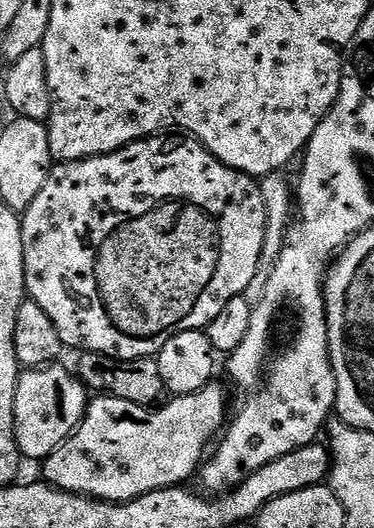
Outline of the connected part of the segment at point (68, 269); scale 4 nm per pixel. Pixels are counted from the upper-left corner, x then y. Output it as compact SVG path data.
M190 135L144 137L142 141L135 141L109 155L80 161L61 161L52 164L51 174L45 179L45 187L37 191L37 199L33 199L33 203L29 203L29 207L21 213L27 297L37 303L37 307L41 307L49 319L53 319L53 327L57 327L57 335L61 335L68 350L100 353L117 359L155 357L173 335L194 329L206 330L213 319L221 315L225 303L241 297L249 283L253 283L253 275L257 275L257 267L261 263L261 247L265 247L266 218L265 199L261 195L259 181L233 167L225 167L221 159L214 157L200 141Z

